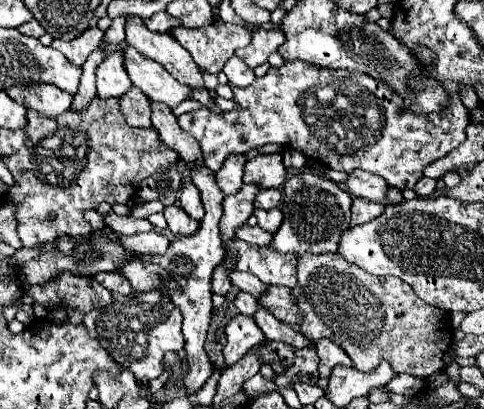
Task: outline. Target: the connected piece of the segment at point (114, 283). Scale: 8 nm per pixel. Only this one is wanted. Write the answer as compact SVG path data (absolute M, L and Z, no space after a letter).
M97 273L95 281L101 283L105 289L117 291L121 295L133 293L133 287L129 285L129 281L125 281L125 277L121 277L121 273Z

